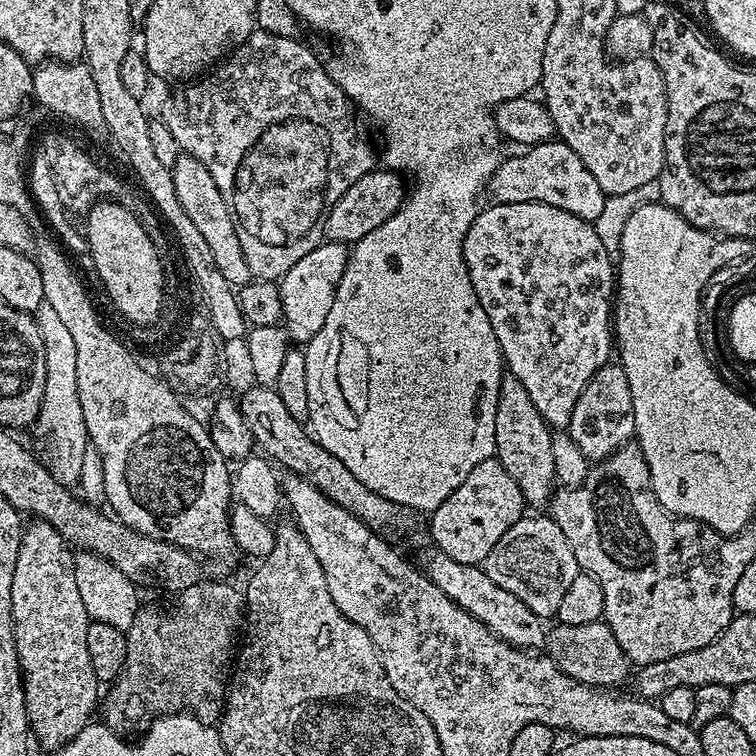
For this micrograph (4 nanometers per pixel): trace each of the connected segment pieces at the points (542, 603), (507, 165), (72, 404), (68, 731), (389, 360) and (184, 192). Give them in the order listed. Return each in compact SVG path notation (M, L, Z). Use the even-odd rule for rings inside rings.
M548 514L525 515L490 550L482 565L490 582L498 582L502 590L510 590L514 598L522 598L530 610L541 618L555 617L558 605L562 602L570 582L580 572L578 562L574 558L574 550L570 550L570 542L566 542L566 534L553 522Z
M559 138L548 140L545 144L531 145L527 150L520 150L517 156L501 159L499 166L494 170L494 174L488 180L486 189L487 195L498 204L517 204L518 202L538 202L546 206L554 206L558 210L566 210L566 214L574 214L578 218L594 222L598 214L602 214L602 206L605 202L605 194L602 186L598 186L598 181L594 179L594 174L582 166L582 158L570 150L564 141Z
M42 303L35 312L36 325L42 334L42 346L46 346L46 390L42 394L42 406L38 417L38 429L44 435L44 448L48 451L46 463L52 477L65 486L79 485L82 474L82 456L90 443L86 430L86 418L82 418L82 402L78 402L78 350L74 346L74 337L66 325L58 318L58 313L49 304Z
M33 519L31 523L32 525L29 523L25 527L22 534L22 542L18 546L18 563L14 566L14 590L10 594L10 606L14 614L14 638L16 639L18 662L21 664L24 677L26 714L29 716L31 724L31 735L37 741L40 739L42 747L55 750L63 746L63 744L69 744L90 723L94 713L97 711L98 701L102 696L102 688L94 674L94 666L90 666L90 654L86 647L86 630L90 621L86 614L86 606L82 606L82 598L78 594L78 581L74 579L74 562L76 557L73 549L62 538L62 534L58 534L58 530L54 530L54 526L50 526L46 521Z
M402 207L402 208L399 208L399 210L397 210L397 212L395 212L395 214L393 214L393 215L392 215L392 217L391 217L391 218L390 218L390 219L389 219L389 220L387 220L387 221L386 221L386 222L382 222L382 226L378 226L378 230L370 230L370 234L369 234L369 235L368 235L368 236L367 236L367 237L366 237L366 238L362 238L362 239L361 239L361 240L359 240L359 241L358 241L358 242L357 242L357 243L356 243L356 244L353 244L353 245L351 245L351 248L350 248L350 251L349 251L349 253L348 253L348 268L347 268L347 270L346 270L346 271L344 271L344 273L343 273L343 274L342 274L342 282L338 282L338 286L337 286L337 287L336 287L336 293L335 293L335 294L334 294L334 306L330 306L330 314L329 314L329 316L328 316L328 317L327 317L327 318L326 318L326 322L325 322L325 324L324 324L324 325L322 325L322 330L318 330L318 334L314 334L314 338L313 338L313 339L312 339L312 340L310 340L310 341L308 341L308 343L307 343L307 345L306 345L306 347L305 347L305 348L304 348L304 357L305 357L305 358L306 358L306 391L307 391L307 392L308 392L308 393L309 393L309 394L310 394L310 414L309 414L309 415L308 415L308 419L307 419L307 423L308 423L308 424L309 424L309 425L310 425L310 432L311 432L311 435L312 435L312 436L313 436L313 437L314 437L314 439L315 439L315 440L317 440L317 441L318 441L318 442L319 442L319 444L321 444L321 445L322 445L322 447L323 447L323 448L324 448L324 449L325 449L325 450L327 450L327 452L329 452L329 453L330 453L330 454L334 454L334 458L338 458L338 462L342 462L342 466L346 466L346 470L350 470L350 474L354 474L354 478L358 478L358 482L362 482L362 483L364 483L364 484L365 484L365 485L366 485L366 486L367 486L367 488L369 488L369 489L370 489L370 490L374 490L374 494L382 494L382 498L390 498L390 502L398 502L398 503L399 503L399 504L401 504L401 505L402 505L402 506L406 506L406 507L407 507L407 508L411 508L411 509L413 509L413 510L421 510L421 509L420 509L420 508L425 508L425 510L431 510L431 509L433 509L433 508L435 508L435 507L436 507L436 505L437 505L437 503L438 503L438 502L439 502L439 501L441 501L441 500L445 500L445 499L446 499L446 498L450 498L450 494L451 494L451 493L452 493L452 492L453 492L453 491L454 491L454 490L458 490L458 486L459 486L459 485L460 485L460 484L461 484L461 483L462 483L462 481L464 481L464 480L465 480L465 478L466 478L466 474L470 474L470 470L474 470L474 466L478 466L478 462L486 462L486 461L487 461L487 460L491 460L491 459L493 459L493 457L495 457L495 454L496 454L496 447L495 447L495 446L494 446L494 414L495 414L495 413L496 413L496 411L497 411L497 410L498 410L498 394L499 394L499 393L500 393L500 383L501 383L501 382L502 382L502 378L503 378L503 377L504 377L504 376L505 376L505 375L506 375L506 365L505 365L505 363L504 363L504 355L503 355L503 354L501 354L501 353L500 353L500 347L499 347L499 346L498 346L498 338L497 338L497 337L496 337L496 335L495 335L495 334L494 334L494 326L490 326L490 318L486 318L486 310L482 310L482 302L478 302L478 294L474 294L474 286L473 286L473 285L472 285L472 283L471 283L471 282L470 282L470 278L469 278L469 277L468 277L468 271L467 271L467 270L466 270L466 264L465 264L465 262L464 262L464 253L463 253L463 251L461 251L461 249L463 249L463 246L464 246L464 239L465 239L465 238L466 238L466 234L467 234L467 233L468 233L468 232L452 232L452 236L436 236L436 232L416 232L416 228L408 228L408 220L412 220L412 216L408 216L408 211L407 211L407 210L405 210L405 209L404 209L404 207ZM408 240L409 240L409 241L410 241L410 242L418 242L418 244L420 244L420 248L421 248L421 250L422 250L422 251L424 251L424 252L436 252L436 253L434 253L434 254L433 254L433 256L432 256L432 260L428 260L428 256L427 256L427 254L426 254L426 253L424 253L424 252L407 252L407 250L406 250L406 249L404 249L404 247L406 247L406 246L407 246L407 244L408 244ZM348 348L349 348L349 350L350 350L350 351L352 351L352 352L356 352L356 404L355 404L355 402L354 402L354 401L352 401L352 396L351 396L351 394L350 394L350 393L348 393L348 388L347 388L347 386L346 386L346 385L344 385L344 363L346 363L346 362L347 362L347 360L348 360Z
M182 154L174 162L172 178L174 194L178 194L178 202L182 202L182 210L186 210L194 227L200 231L202 238L210 246L214 263L226 282L233 286L249 284L254 278L250 266L246 262L246 254L242 254L242 242L238 242L238 230L234 230L234 218L226 206L226 198L222 198L222 190L214 186L214 178L206 166L198 158Z

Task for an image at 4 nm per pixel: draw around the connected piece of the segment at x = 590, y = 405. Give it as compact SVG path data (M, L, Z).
M619 362L604 364L594 374L594 378L586 382L586 390L582 390L578 402L574 402L566 431L590 462L599 462L613 456L635 437L634 402L630 398L630 382L626 382L624 368Z

